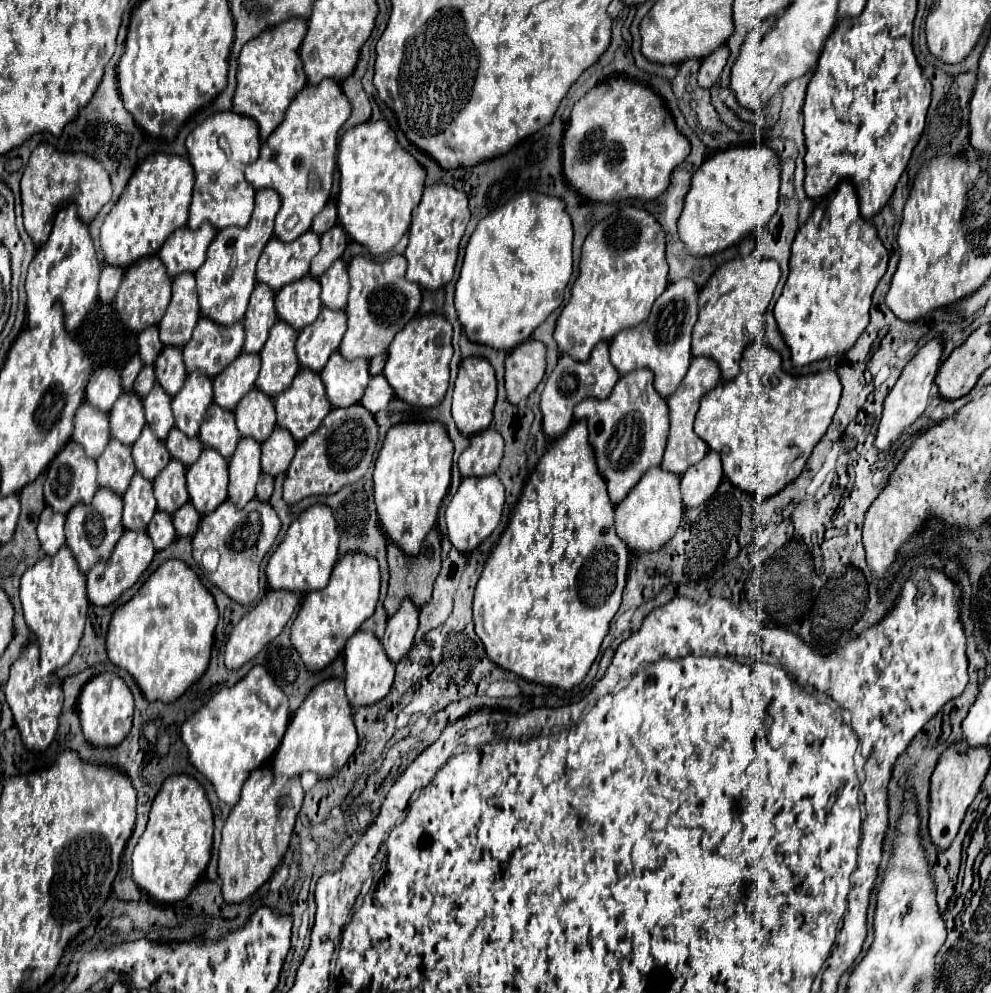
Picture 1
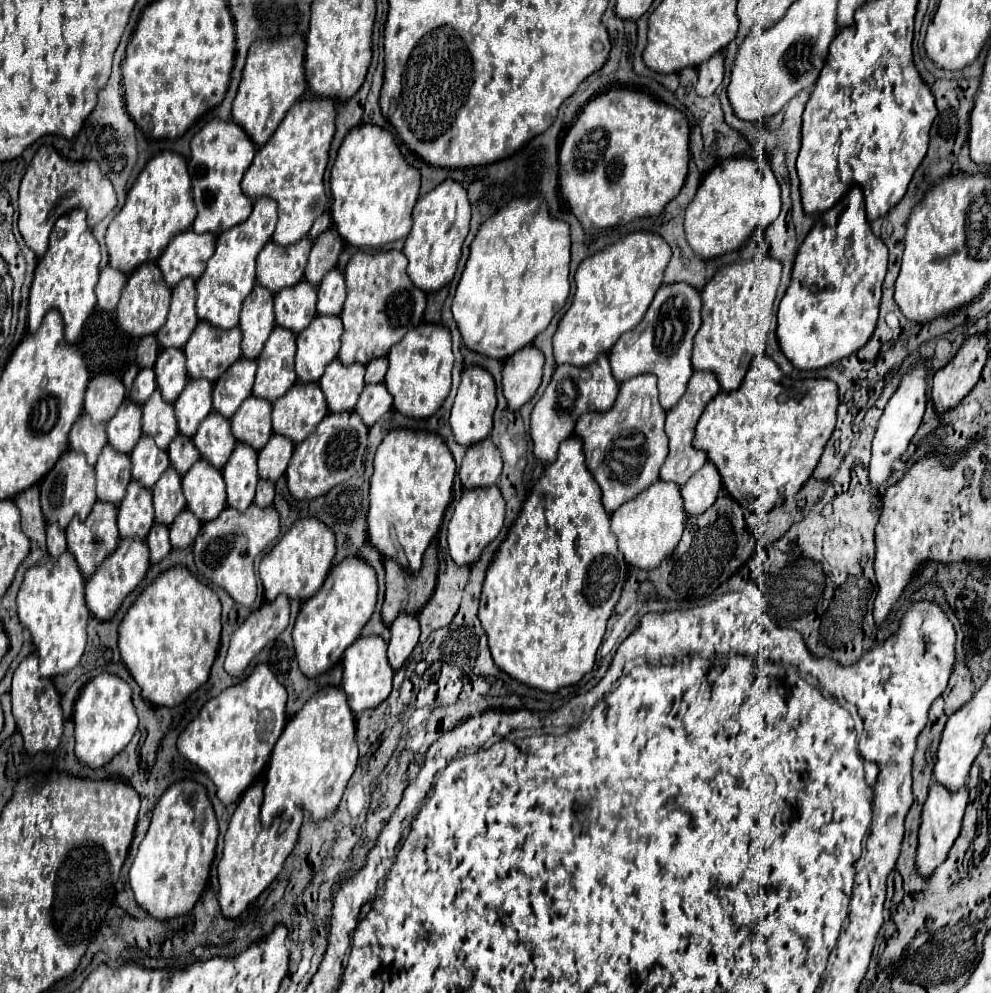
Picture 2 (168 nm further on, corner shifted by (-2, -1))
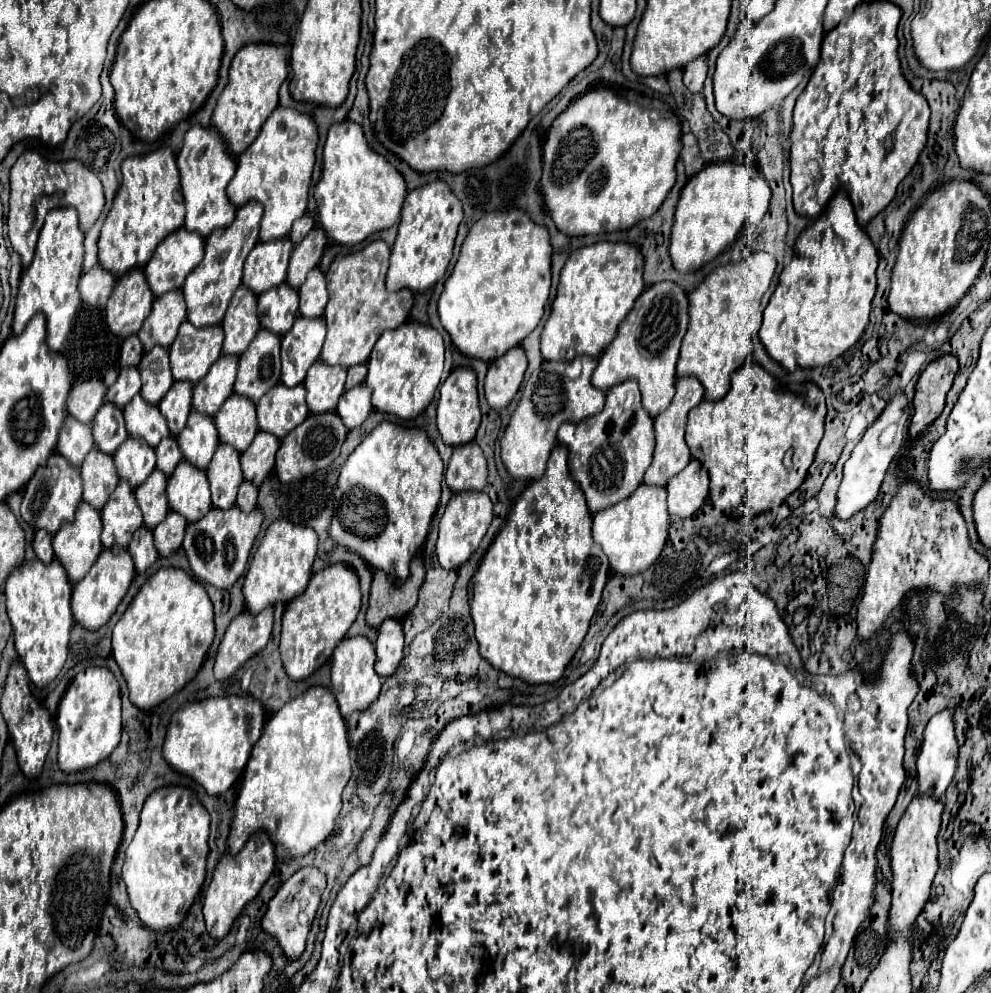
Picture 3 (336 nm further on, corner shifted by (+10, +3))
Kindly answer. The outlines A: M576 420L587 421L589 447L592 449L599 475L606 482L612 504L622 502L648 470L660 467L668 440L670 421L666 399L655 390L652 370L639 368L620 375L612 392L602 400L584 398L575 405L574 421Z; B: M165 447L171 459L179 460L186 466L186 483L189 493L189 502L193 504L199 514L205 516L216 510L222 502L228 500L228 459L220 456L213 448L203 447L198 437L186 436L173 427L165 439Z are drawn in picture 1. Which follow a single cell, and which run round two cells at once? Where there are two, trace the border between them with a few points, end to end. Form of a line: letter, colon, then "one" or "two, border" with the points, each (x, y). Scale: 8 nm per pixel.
A: one
B: two, border (204, 447), (194, 462), (186, 467)

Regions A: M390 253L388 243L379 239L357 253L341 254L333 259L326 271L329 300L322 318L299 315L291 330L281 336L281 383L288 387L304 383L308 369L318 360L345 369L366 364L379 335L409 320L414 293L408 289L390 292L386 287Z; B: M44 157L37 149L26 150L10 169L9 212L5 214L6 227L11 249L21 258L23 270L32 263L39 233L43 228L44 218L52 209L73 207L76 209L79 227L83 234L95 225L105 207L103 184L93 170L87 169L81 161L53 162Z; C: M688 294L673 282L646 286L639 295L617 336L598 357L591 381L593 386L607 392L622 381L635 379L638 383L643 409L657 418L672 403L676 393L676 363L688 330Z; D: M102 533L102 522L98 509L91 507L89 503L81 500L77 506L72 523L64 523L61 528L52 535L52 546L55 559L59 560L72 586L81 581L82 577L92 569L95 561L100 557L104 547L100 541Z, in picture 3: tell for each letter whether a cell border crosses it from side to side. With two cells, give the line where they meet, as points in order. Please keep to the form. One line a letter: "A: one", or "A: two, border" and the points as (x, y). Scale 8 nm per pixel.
A: two, border (322, 318), (325, 323), (325, 336), (318, 354), (319, 359)
B: one
C: one
D: one

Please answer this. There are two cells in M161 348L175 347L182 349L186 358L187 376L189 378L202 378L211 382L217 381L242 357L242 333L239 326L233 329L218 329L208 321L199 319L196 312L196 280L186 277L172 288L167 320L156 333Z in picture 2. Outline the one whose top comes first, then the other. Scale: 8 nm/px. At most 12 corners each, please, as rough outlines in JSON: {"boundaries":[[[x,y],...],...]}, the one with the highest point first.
{"boundaries":[[[196,280],[172,288],[161,348],[185,348],[197,327]],[[199,320],[187,376],[217,381],[242,357],[239,326]]]}

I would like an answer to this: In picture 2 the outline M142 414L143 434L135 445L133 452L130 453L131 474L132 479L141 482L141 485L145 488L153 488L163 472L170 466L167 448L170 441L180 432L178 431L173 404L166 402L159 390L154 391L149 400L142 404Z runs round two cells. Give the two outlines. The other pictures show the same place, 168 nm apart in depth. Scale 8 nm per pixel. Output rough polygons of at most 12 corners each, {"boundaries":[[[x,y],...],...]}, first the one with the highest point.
{"boundaries":[[[156,390],[142,404],[143,434],[167,450],[180,433],[173,404]],[[153,437],[139,438],[130,458],[132,479],[153,488],[170,466]]]}

